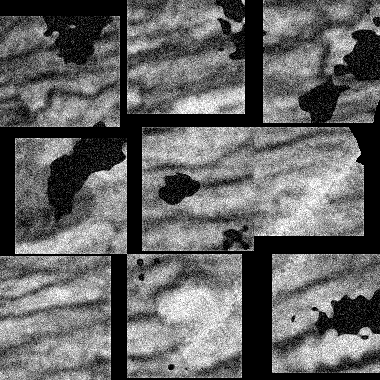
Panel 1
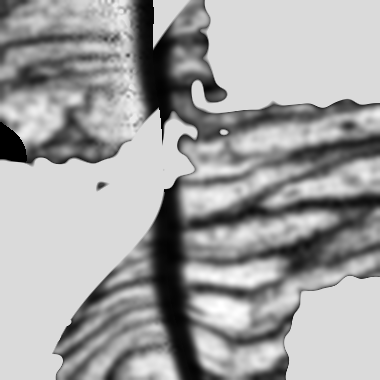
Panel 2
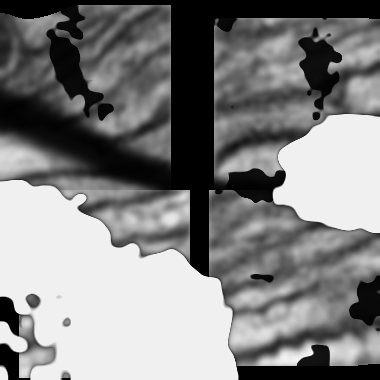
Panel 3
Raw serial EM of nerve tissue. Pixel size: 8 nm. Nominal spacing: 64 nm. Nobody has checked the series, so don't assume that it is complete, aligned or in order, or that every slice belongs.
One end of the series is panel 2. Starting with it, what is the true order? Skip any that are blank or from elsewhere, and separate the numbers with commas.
2, 1, 3

